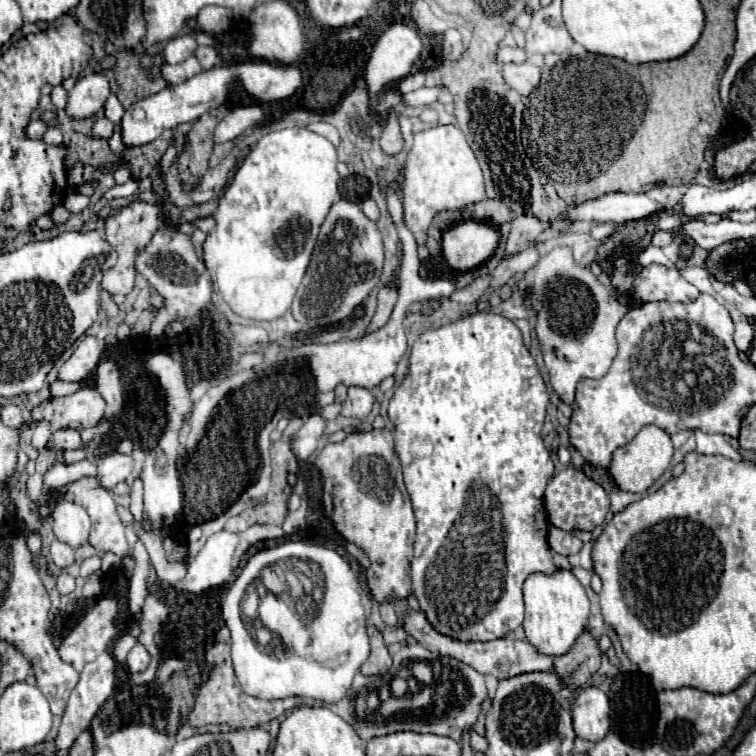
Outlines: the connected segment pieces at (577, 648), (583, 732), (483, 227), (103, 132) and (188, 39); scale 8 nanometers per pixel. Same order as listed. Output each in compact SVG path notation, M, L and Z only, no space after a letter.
M584 629L568 653L554 657L554 671L564 679L564 683L578 689L584 687L588 677L598 671L600 659L602 651L596 637L590 633L590 629Z
M584 687L576 693L574 709L574 731L580 739L600 741L610 729L610 701L608 695L598 687Z
M464 221L444 233L442 253L452 269L470 271L490 259L498 239L498 229L488 221Z
M98 119L94 123L94 137L112 137L114 133L114 123L110 119Z
M184 35L184 37L174 37L166 43L162 55L164 55L164 61L170 63L170 65L176 65L176 63L182 63L186 61L190 55L194 55L198 43L192 35Z

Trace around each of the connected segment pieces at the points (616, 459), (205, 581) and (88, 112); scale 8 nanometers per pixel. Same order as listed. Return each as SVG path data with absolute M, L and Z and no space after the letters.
M646 425L628 445L614 451L610 473L622 491L644 493L668 469L668 465L672 461L672 453L674 453L674 447L672 447L670 435L656 425Z
M220 531L206 539L198 555L188 565L182 589L188 593L202 593L206 589L228 583L232 577L232 555L238 545L238 535Z
M88 73L76 81L68 93L66 113L74 119L86 119L104 109L110 95L110 81L104 73Z

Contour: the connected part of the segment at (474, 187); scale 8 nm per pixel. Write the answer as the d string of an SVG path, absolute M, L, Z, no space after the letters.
M442 125L416 133L414 145L404 163L402 205L406 227L414 233L418 245L426 245L426 233L436 213L446 209L462 209L484 199L486 191L482 169L458 127Z

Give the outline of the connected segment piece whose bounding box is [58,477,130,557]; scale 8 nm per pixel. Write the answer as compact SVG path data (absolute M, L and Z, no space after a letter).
M86 477L86 479L74 481L70 485L72 485L72 491L68 491L68 487L58 489L60 491L58 501L74 501L74 503L78 503L78 505L82 505L86 509L86 513L92 519L90 545L94 549L102 551L102 553L114 553L114 555L120 555L120 557L130 555L130 547L128 547L126 535L124 535L124 523L122 523L118 511L116 511L116 501L112 499L112 495L106 489L100 489L100 485L96 485L94 477Z

